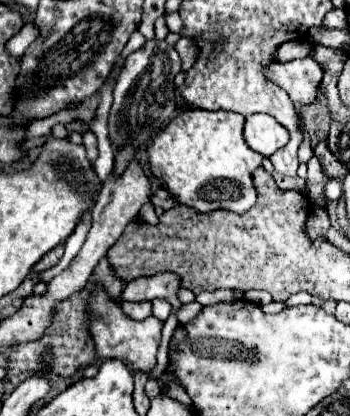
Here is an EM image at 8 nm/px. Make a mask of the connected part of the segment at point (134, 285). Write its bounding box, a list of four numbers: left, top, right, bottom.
[122,272,182,314]

